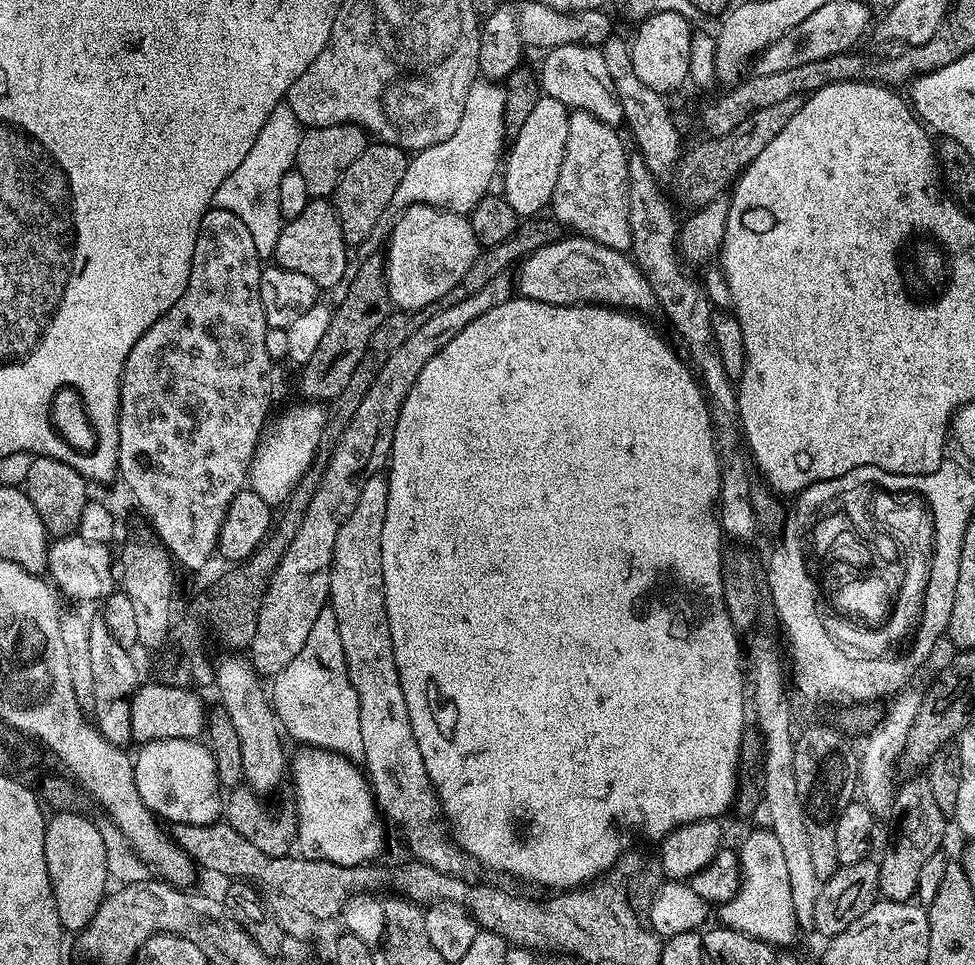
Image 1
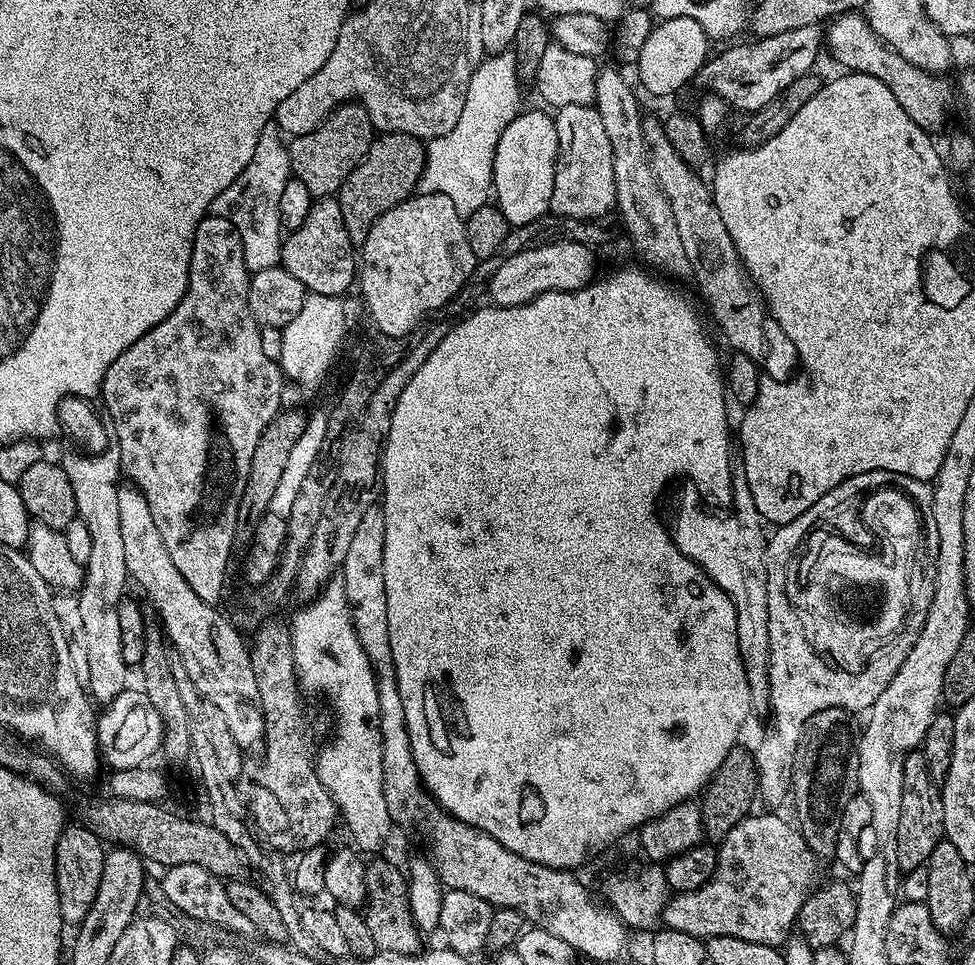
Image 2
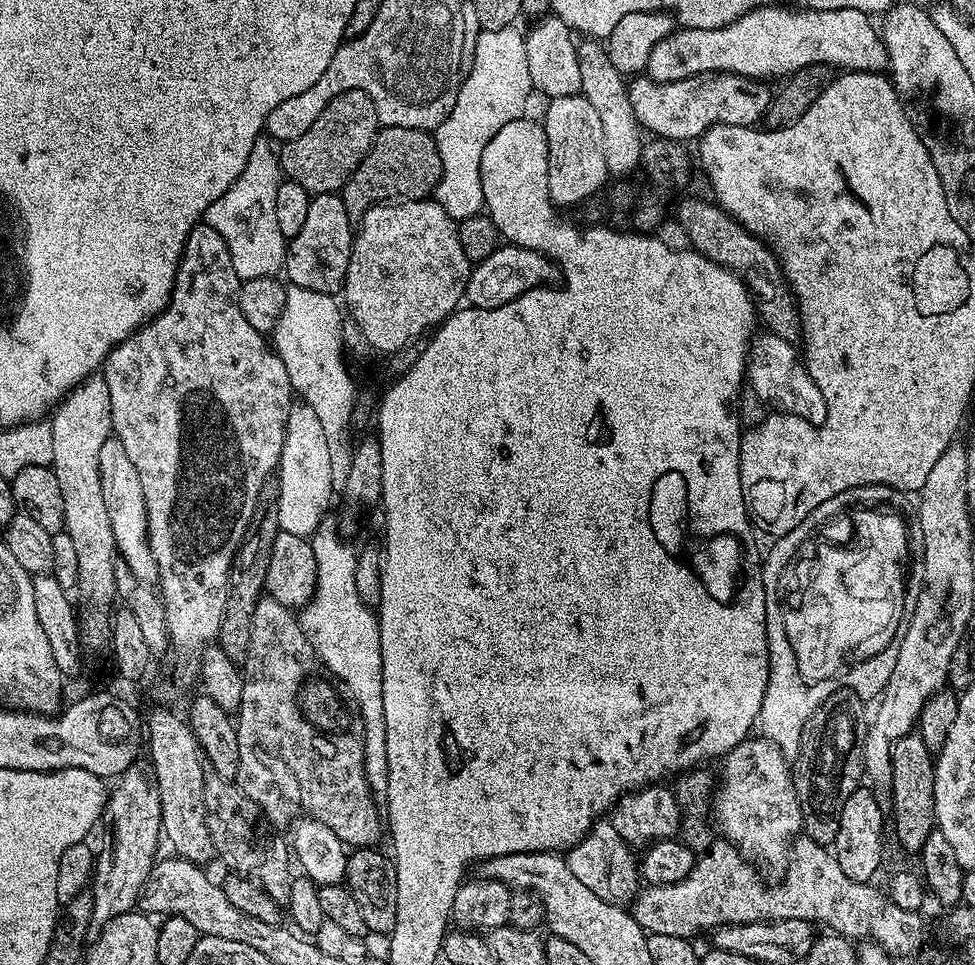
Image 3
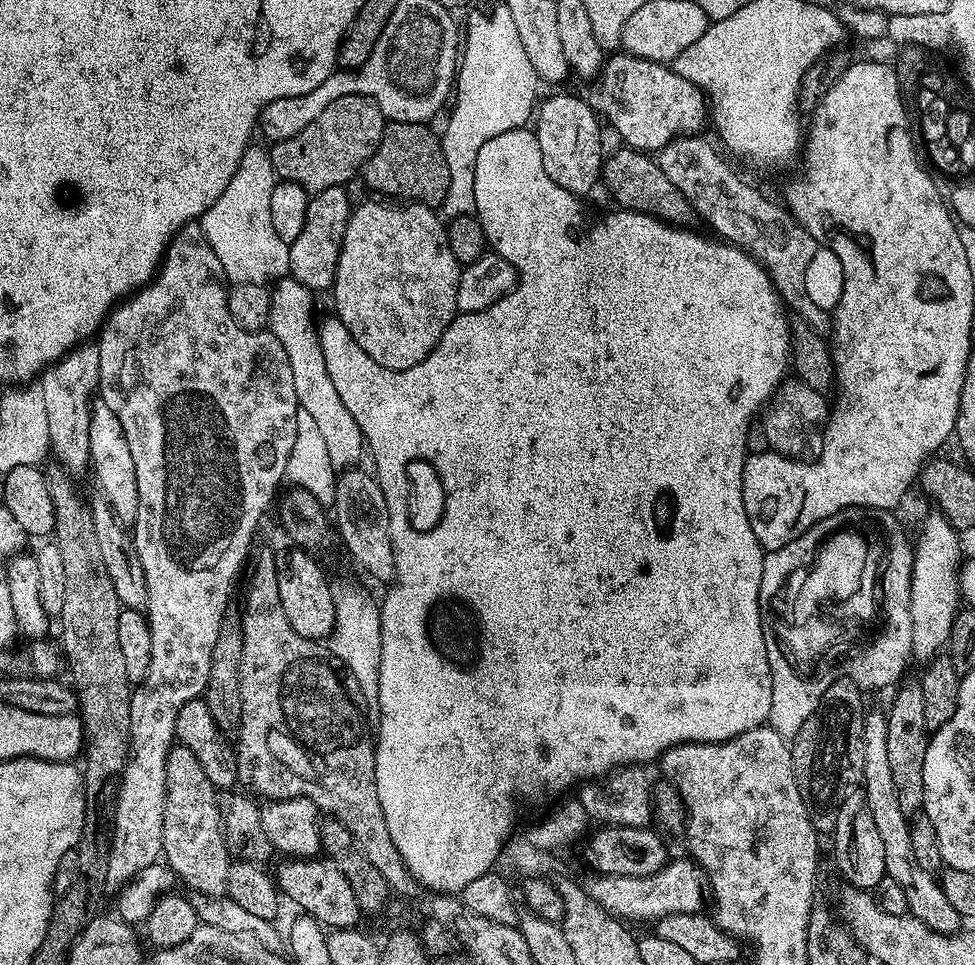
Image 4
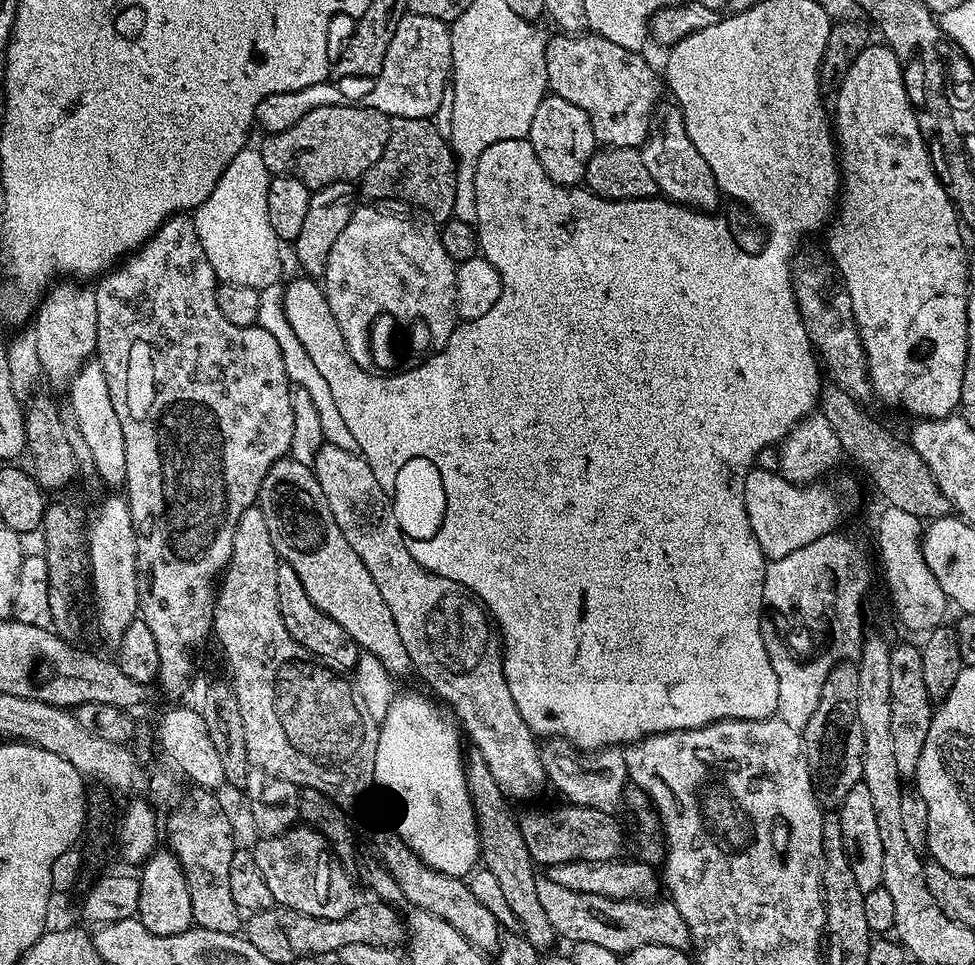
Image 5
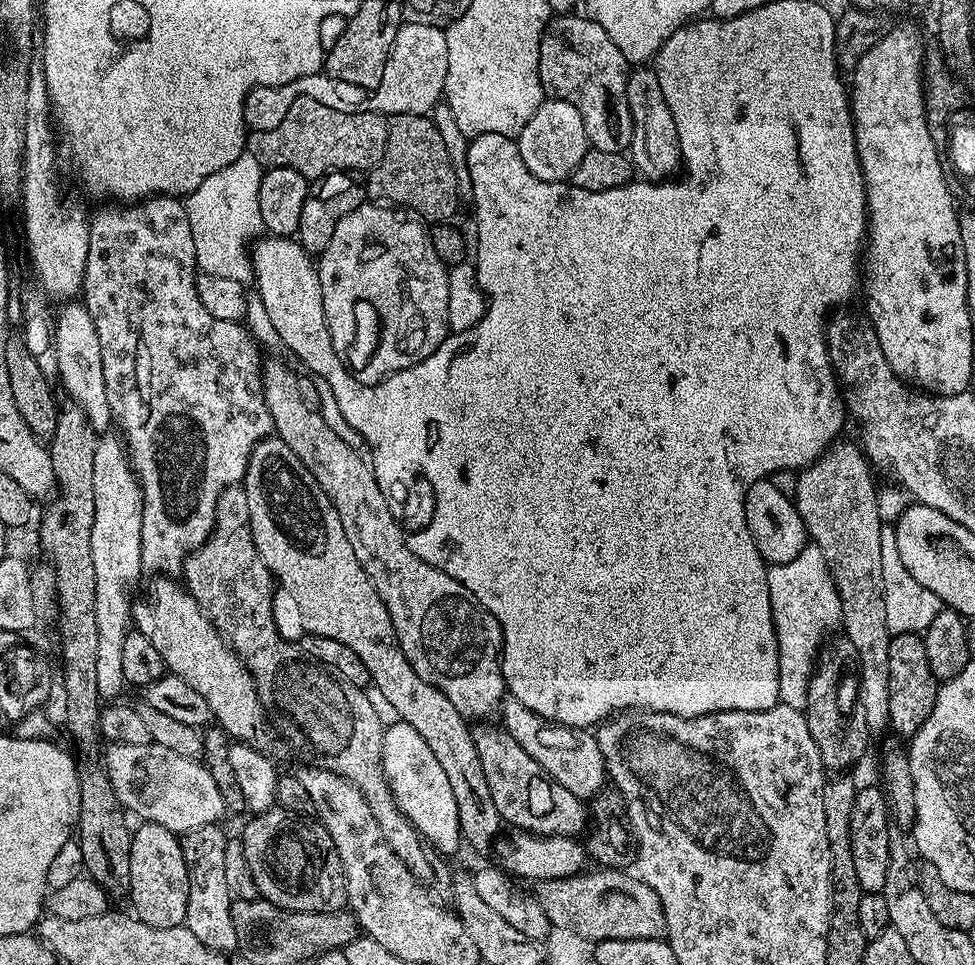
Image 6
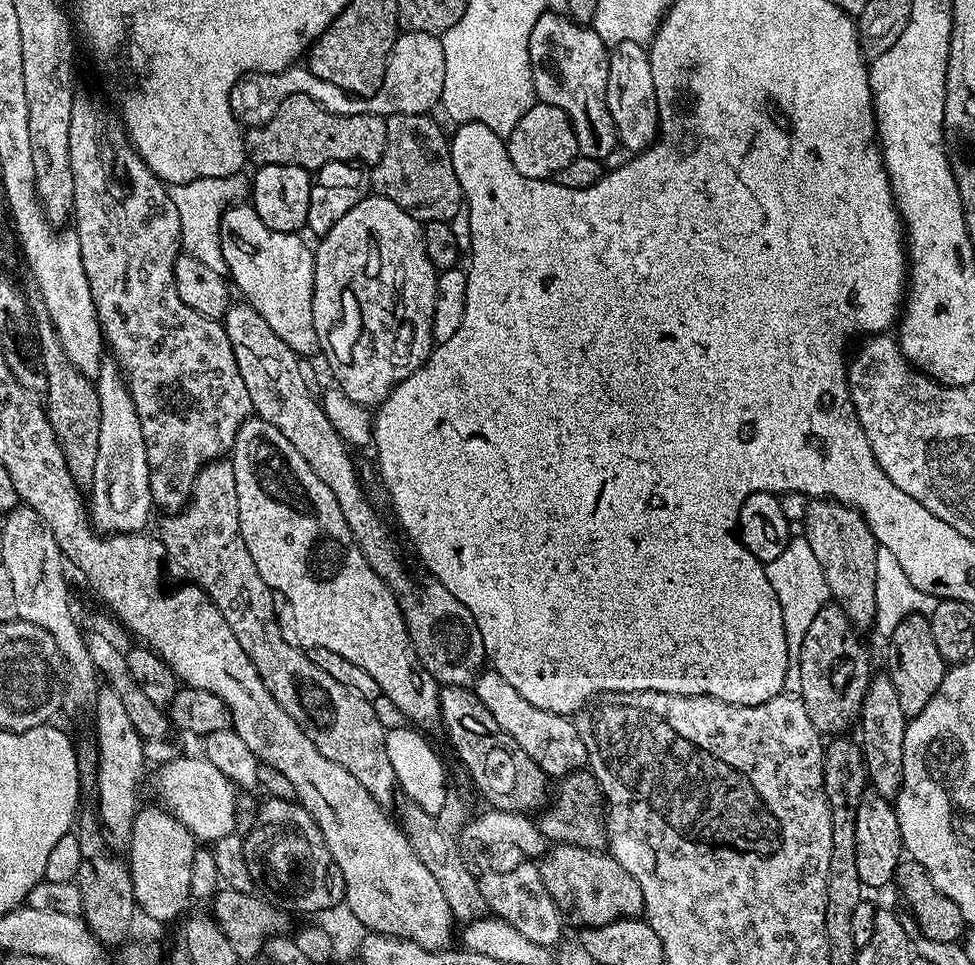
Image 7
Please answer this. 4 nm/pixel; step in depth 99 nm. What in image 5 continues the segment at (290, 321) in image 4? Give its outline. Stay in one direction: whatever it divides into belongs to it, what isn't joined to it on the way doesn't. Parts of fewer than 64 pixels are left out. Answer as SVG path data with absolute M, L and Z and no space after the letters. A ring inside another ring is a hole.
M283 283L260 289L256 324L266 329L270 334L274 334L274 338L278 342L278 350L282 350L282 362L286 366L286 374L289 381L295 387L306 390L310 394L311 401L314 402L314 407L318 410L318 419L321 422L323 439L342 450L359 452L358 441L356 441L354 434L350 434L350 430L346 427L346 422L342 419L342 413L338 410L338 406L334 402L334 397L330 394L330 386L326 383L326 378L322 378L322 374L318 374L318 369L314 366L314 361L310 359L310 354L306 354L305 348L302 347L302 342L298 342L298 337L294 334L294 330L291 329L290 322L286 322L284 290L285 285Z

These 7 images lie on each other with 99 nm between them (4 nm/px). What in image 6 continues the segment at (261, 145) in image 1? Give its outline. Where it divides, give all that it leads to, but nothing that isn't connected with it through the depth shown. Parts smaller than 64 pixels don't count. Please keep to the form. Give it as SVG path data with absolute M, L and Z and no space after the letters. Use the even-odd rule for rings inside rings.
M244 151L230 166L222 166L218 174L210 174L198 190L184 200L190 218L190 231L194 233L194 252L197 269L203 274L218 274L245 286L253 283L250 245L264 232L262 210L258 210L258 190L262 190L265 169Z

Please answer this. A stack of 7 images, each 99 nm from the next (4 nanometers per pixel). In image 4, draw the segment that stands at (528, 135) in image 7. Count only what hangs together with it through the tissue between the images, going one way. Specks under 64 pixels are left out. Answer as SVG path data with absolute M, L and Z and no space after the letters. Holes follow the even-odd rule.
M552 96L543 104L544 101L534 116L534 131L538 138L542 166L546 174L550 174L550 178L562 186L562 190L585 194L598 184L602 176L601 121L587 99Z

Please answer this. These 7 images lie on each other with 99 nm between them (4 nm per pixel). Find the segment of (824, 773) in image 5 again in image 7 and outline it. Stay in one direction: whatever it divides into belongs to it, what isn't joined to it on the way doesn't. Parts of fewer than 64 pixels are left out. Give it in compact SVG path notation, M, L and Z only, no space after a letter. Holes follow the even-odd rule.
M829 602L824 605L822 610L818 610L818 614L814 614L814 622L810 622L810 630L806 630L806 638L802 638L802 650L800 651L800 669L802 670L802 682L800 683L800 691L798 693L801 702L806 706L806 714L810 714L810 722L814 722L814 726L821 734L844 734L848 727L855 725L860 719L860 707L862 706L862 698L868 689L868 681L870 679L870 671L868 672L868 652L864 649L864 644L860 641L861 633L856 625L850 622L850 618L840 609L840 605L835 602Z

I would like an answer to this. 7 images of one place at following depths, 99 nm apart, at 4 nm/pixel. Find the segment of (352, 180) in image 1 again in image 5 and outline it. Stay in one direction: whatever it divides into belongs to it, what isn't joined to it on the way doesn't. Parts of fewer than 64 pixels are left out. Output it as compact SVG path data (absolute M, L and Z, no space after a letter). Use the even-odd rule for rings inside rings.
M395 117L392 120L390 138L386 142L386 150L382 150L382 158L370 166L358 181L359 191L363 199L368 202L380 202L376 200L401 200L404 204L417 204L421 213L427 214L433 221L447 222L453 219L454 198L458 191L456 187L456 165L458 163L451 143L432 125L433 121L428 118L402 118Z

